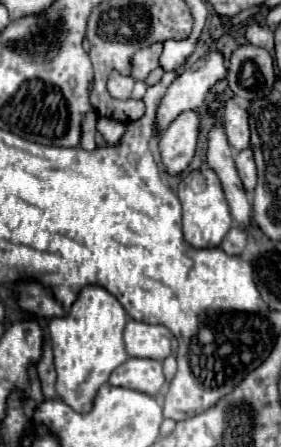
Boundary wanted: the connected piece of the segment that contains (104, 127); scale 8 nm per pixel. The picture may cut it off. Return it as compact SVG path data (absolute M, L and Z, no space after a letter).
M99 117L99 121L97 121L97 131L105 137L107 143L115 145L115 143L119 143L119 139L121 139L121 135L123 135L125 125L119 123L119 121L113 121L113 119L103 119L103 117Z

